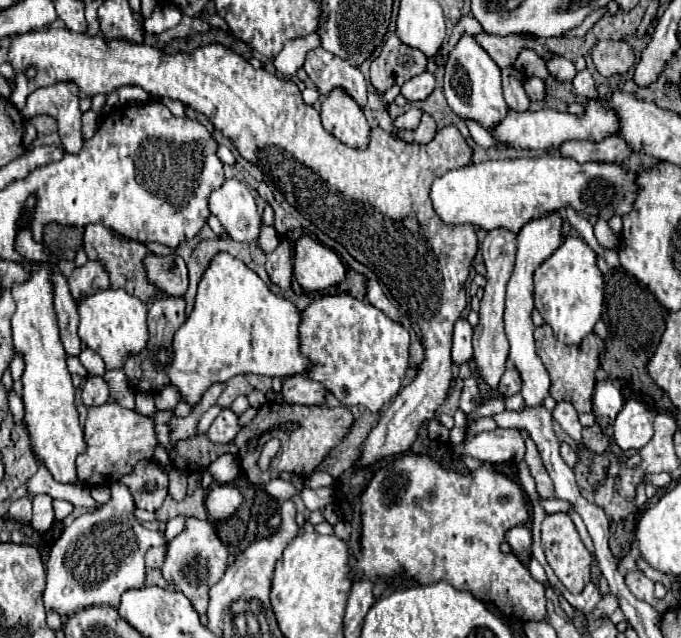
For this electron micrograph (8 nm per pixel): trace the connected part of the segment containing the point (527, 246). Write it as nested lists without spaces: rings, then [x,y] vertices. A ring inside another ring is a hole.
[[[550,213],[546,217],[532,219],[526,223],[518,233],[518,253],[516,253],[516,265],[512,271],[512,277],[508,281],[508,293],[506,293],[506,311],[504,311],[504,329],[510,341],[510,361],[520,371],[522,377],[522,397],[526,401],[526,407],[542,407],[544,399],[550,395],[550,379],[548,371],[542,365],[540,357],[534,349],[534,323],[532,323],[532,311],[534,311],[534,271],[540,263],[544,263],[562,243],[562,215]]]

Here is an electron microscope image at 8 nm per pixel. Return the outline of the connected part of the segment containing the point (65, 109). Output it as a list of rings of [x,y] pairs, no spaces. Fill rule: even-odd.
[[[56,83],[52,87],[36,89],[28,95],[24,109],[20,111],[26,121],[36,115],[52,115],[60,127],[60,139],[66,153],[80,153],[82,131],[80,131],[80,109],[78,109],[78,87],[74,83]]]

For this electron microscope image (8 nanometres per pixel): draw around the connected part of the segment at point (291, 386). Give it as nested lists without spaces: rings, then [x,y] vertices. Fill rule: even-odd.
[[[296,375],[284,379],[280,393],[290,405],[324,405],[328,391],[322,383],[314,383],[312,379],[304,379]]]

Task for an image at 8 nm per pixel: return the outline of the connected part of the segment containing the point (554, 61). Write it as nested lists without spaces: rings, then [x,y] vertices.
[[[560,55],[548,59],[548,61],[546,61],[546,67],[548,67],[550,75],[552,75],[554,79],[562,81],[562,83],[564,83],[564,81],[572,81],[574,75],[576,75],[574,63],[568,61],[568,59],[564,59],[564,57],[560,57]]]

